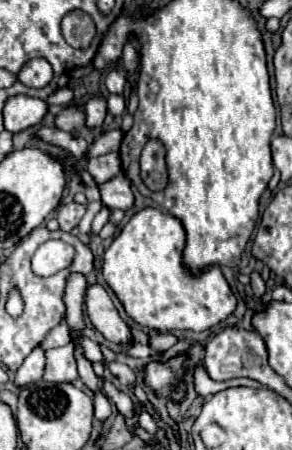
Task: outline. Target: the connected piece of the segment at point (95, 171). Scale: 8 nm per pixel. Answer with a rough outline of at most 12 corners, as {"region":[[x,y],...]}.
{"region":[[115,152],[89,158],[87,172],[103,184],[121,172]]}

